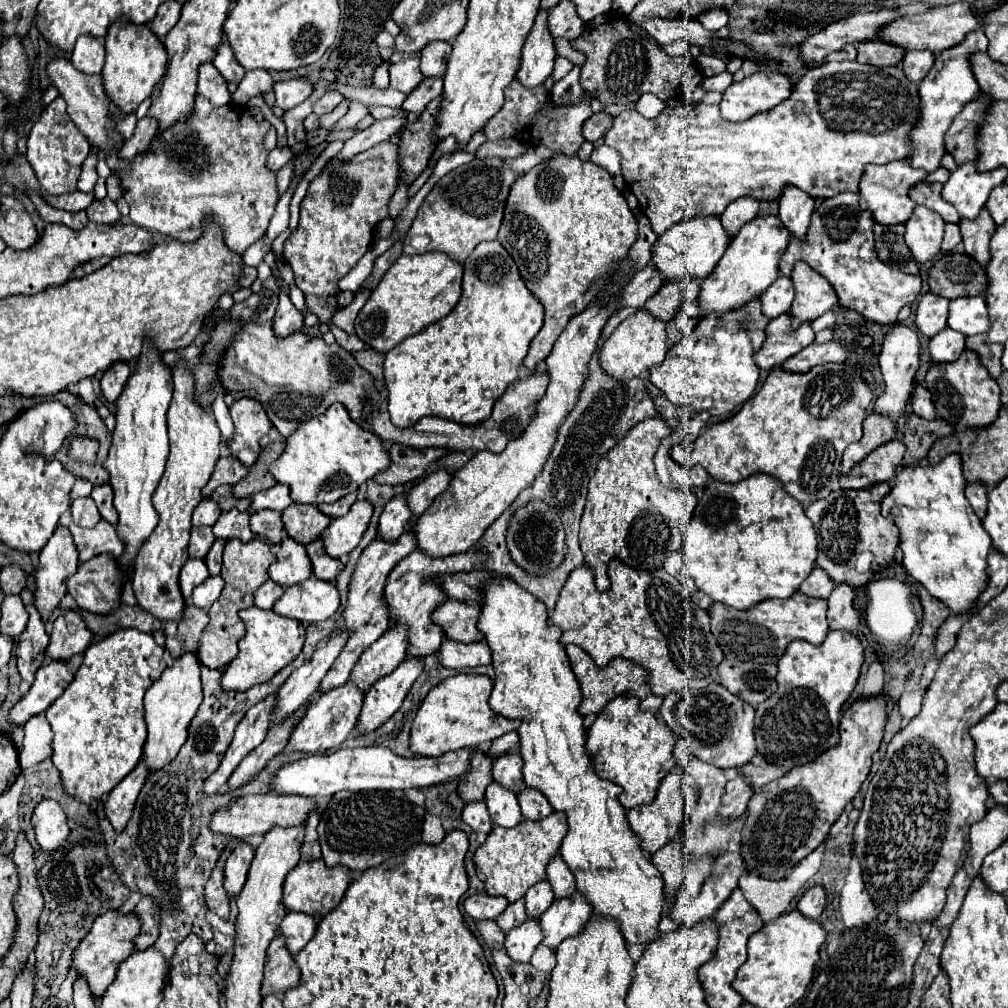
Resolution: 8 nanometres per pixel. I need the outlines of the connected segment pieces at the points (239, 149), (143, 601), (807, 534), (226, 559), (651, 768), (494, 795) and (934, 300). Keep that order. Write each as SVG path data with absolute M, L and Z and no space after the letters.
M197 95L191 119L185 123L177 123L175 127L169 127L161 135L155 135L149 151L137 155L131 163L121 161L117 157L117 151L115 155L111 155L111 159L107 159L111 171L121 173L125 191L123 199L131 207L131 221L139 227L147 227L151 231L159 231L181 241L193 241L201 235L201 221L207 215L211 215L213 221L217 221L223 227L225 243L235 253L243 255L243 251L251 243L263 237L279 201L277 173L267 169L269 151L263 147L263 135L269 127L270 123L267 121L257 123L245 107L213 107L207 99L203 99L203 95Z
M179 361L173 367L173 381L175 381L175 391L167 411L171 451L167 457L165 473L153 493L153 507L159 513L159 523L137 553L135 575L133 575L133 591L137 603L141 605L143 611L151 613L163 623L183 621L185 597L179 587L179 571L189 559L187 543L191 531L191 515L193 509L203 499L201 489L211 479L213 467L219 461L219 453L221 453L219 451L221 435L215 417L209 411L195 407L195 401L191 399L191 391L193 391L191 373L183 361Z
M755 473L739 483L723 483L709 477L687 525L683 555L697 589L705 591L713 601L721 601L735 609L749 609L763 599L791 597L791 593L799 589L817 559L817 533L803 505L783 489L779 479Z
M255 537L249 543L243 543L239 539L229 539L223 551L223 579L225 589L223 595L211 605L209 609L209 625L205 627L205 633L199 641L197 657L199 661L209 669L225 669L237 655L237 643L245 637L245 623L239 619L239 609L247 609L253 605L253 593L259 585L263 585L269 579L269 565L275 561L275 555L271 553L269 545Z
M619 695L603 707L587 733L587 749L595 755L595 771L599 777L623 787L619 801L625 809L653 803L661 781L677 765L673 753L677 745L675 733L665 721L643 711L639 703L641 699L635 695Z
M493 781L487 787L485 793L487 799L487 807L489 807L489 815L491 821L495 825L501 827L515 827L523 815L521 815L521 807L517 803L517 795L513 791L507 791L503 785L499 785L497 781Z
M925 293L917 305L915 311L915 325L919 331L927 337L937 335L941 329L947 327L947 317L949 317L949 299Z

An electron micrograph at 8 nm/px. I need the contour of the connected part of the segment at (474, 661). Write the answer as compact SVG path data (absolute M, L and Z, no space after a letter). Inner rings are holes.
M445 641L441 643L439 649L439 661L451 669L491 665L491 649L485 641L475 641L475 643Z

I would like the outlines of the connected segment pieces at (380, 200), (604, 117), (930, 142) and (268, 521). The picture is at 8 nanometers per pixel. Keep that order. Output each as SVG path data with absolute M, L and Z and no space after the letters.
M383 141L351 163L339 163L331 171L315 177L301 203L299 227L285 241L283 257L295 273L295 283L305 295L331 297L339 291L337 283L367 253L377 223L389 217L389 201L399 185L397 147Z
M603 111L591 115L591 117L587 119L587 123L583 125L583 135L585 135L585 139L587 139L587 141L597 141L597 139L601 139L601 137L605 135L605 131L611 129L613 119L615 119L613 115L603 113Z
M983 29L971 31L971 35L967 35L967 39L963 43L943 51L935 59L935 65L931 67L927 77L919 83L923 113L919 117L919 127L915 127L915 131L911 131L911 143L915 143L915 153L911 155L911 165L913 167L921 167L921 169L925 169L929 173L939 167L943 155L947 153L945 151L947 127L951 125L955 115L969 101L973 101L977 97L977 93L979 93L979 85L974 78L968 58L975 55L975 53L983 53L983 51L987 51L987 37L985 37Z
M271 509L251 513L251 529L255 535L265 537L269 543L281 543L281 531L283 531L281 513Z

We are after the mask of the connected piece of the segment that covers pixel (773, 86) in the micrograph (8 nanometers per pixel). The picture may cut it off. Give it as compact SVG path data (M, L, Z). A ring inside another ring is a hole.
M759 69L723 91L721 115L727 121L745 121L755 113L773 109L791 95L791 81L773 69Z

